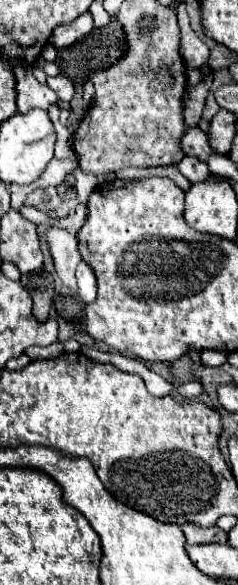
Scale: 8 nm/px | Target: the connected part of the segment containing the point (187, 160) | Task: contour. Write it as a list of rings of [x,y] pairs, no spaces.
[[[186,155],[177,166],[179,166],[181,174],[183,174],[189,182],[203,182],[203,180],[209,178],[209,174],[211,174],[209,168],[207,168],[207,164],[193,156]]]

